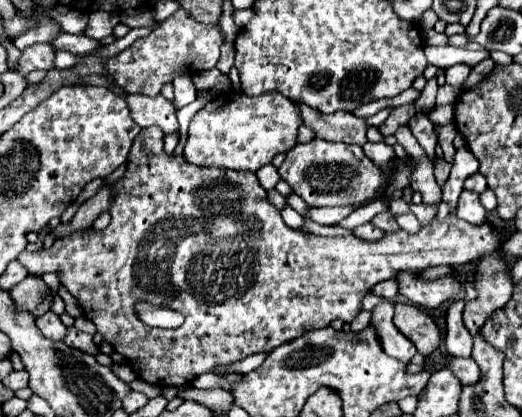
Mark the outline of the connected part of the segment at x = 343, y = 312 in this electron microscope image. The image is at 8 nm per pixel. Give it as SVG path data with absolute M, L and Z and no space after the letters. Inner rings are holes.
M150 126L144 128L138 138L132 144L132 150L128 154L128 164L126 164L126 172L124 176L114 182L110 186L110 192L116 194L114 202L110 204L110 224L104 230L90 230L86 234L76 232L64 238L58 238L54 242L52 248L48 250L40 250L40 252L22 252L16 260L22 262L22 266L30 272L30 274L46 274L52 270L58 270L60 282L64 284L64 288L78 300L84 316L88 320L92 320L98 328L98 332L104 336L106 342L110 342L114 346L114 350L118 354L122 354L128 362L130 368L136 372L138 378L142 378L148 384L154 386L182 386L186 382L192 382L196 376L210 372L212 368L216 368L218 364L230 364L230 362L238 362L250 354L258 354L258 352L270 352L278 346L282 346L284 342L290 342L302 334L306 334L306 330L318 330L318 328L326 328L334 318L342 318L344 322L352 322L356 318L356 314L360 312L360 300L368 294L368 290L388 278L394 278L398 272L418 272L430 266L460 266L460 264L468 264L468 262L476 262L480 256L484 254L492 254L500 242L506 240L506 232L490 226L490 224L482 224L482 226L470 226L464 220L458 220L454 216L446 216L444 220L434 218L430 224L422 226L416 234L408 234L406 230L396 230L396 232L386 232L384 238L370 242L370 240L362 240L356 236L304 236L302 232L296 232L292 228L288 228L280 216L280 210L274 208L268 202L268 194L266 190L260 186L258 178L254 172L242 172L242 170L226 170L226 168L198 168L190 162L186 162L184 156L174 156L164 152L164 134L162 130L158 130L158 126ZM196 200L238 200L238 210L212 210L212 206L202 208ZM138 300L146 300L146 302L154 302L158 306L166 306L172 308L176 312L180 312L186 320L180 328L176 330L162 330L162 328L150 328L144 326L140 320L136 320L134 314L134 304Z

